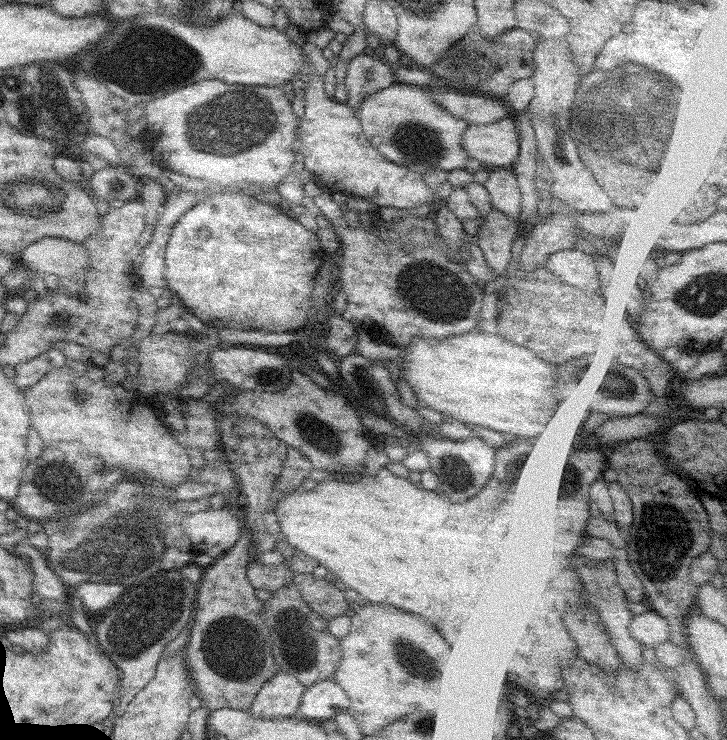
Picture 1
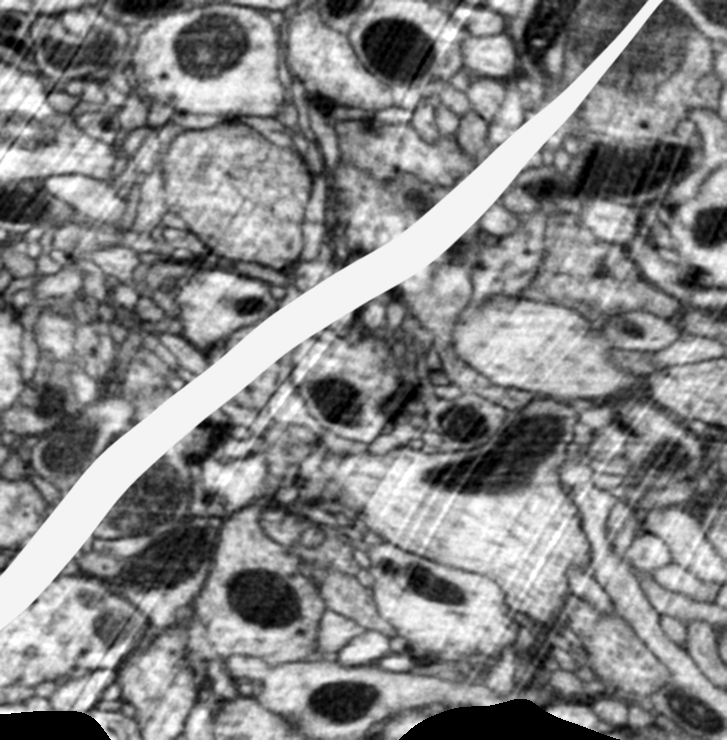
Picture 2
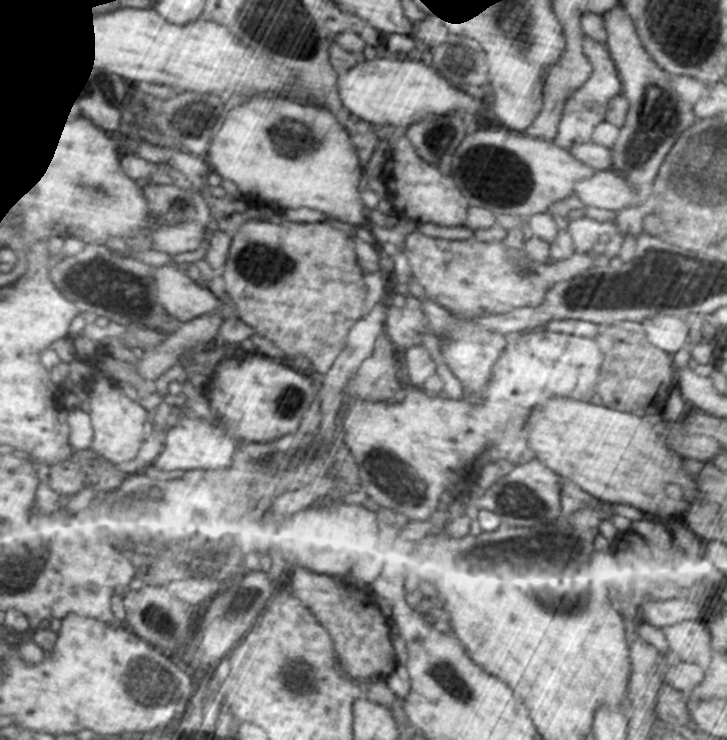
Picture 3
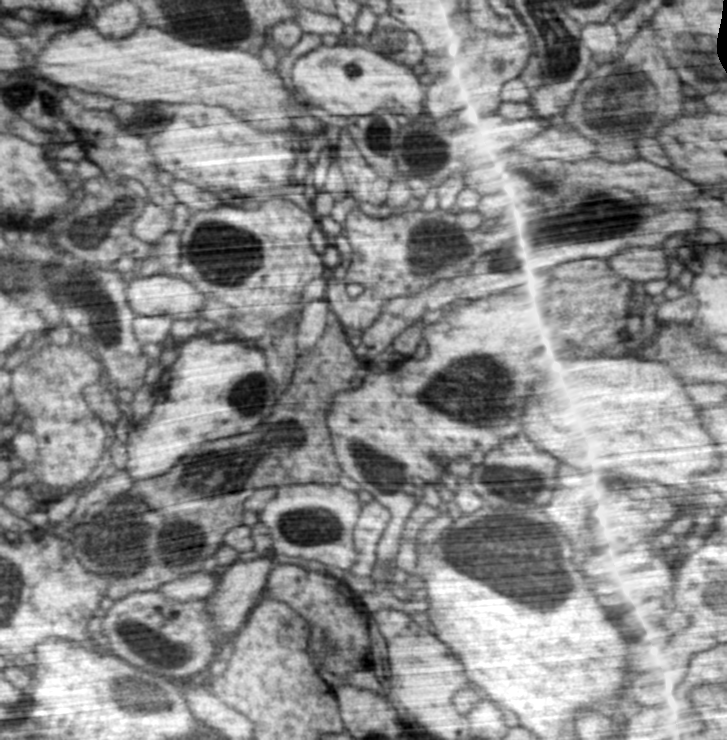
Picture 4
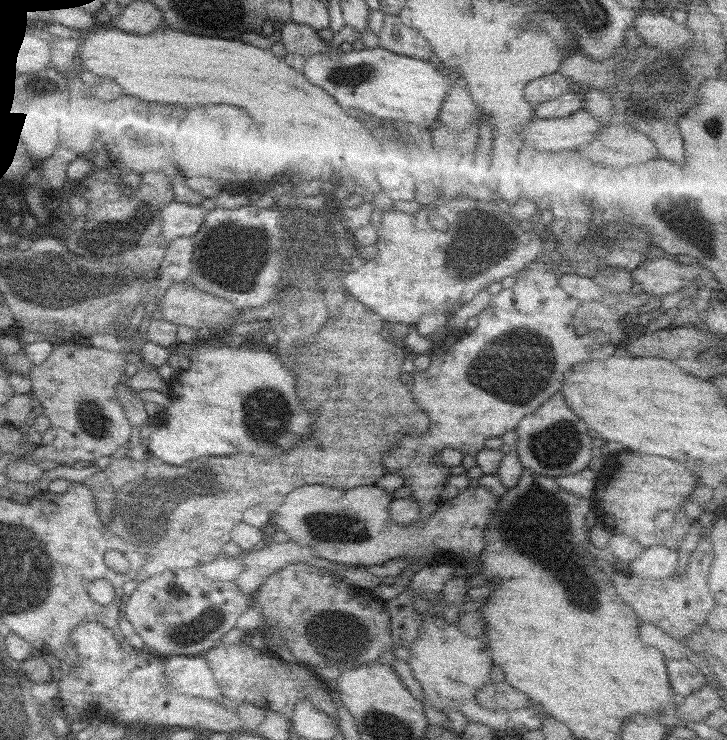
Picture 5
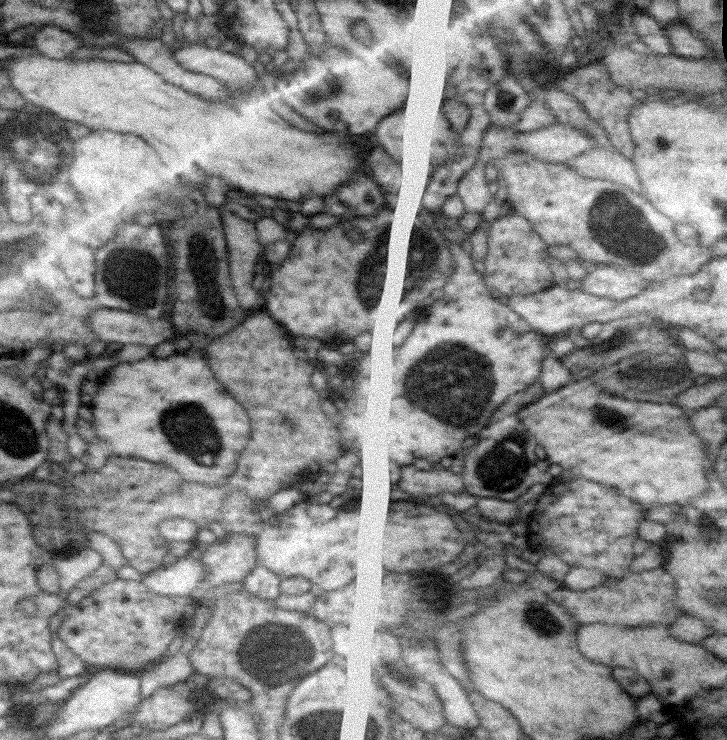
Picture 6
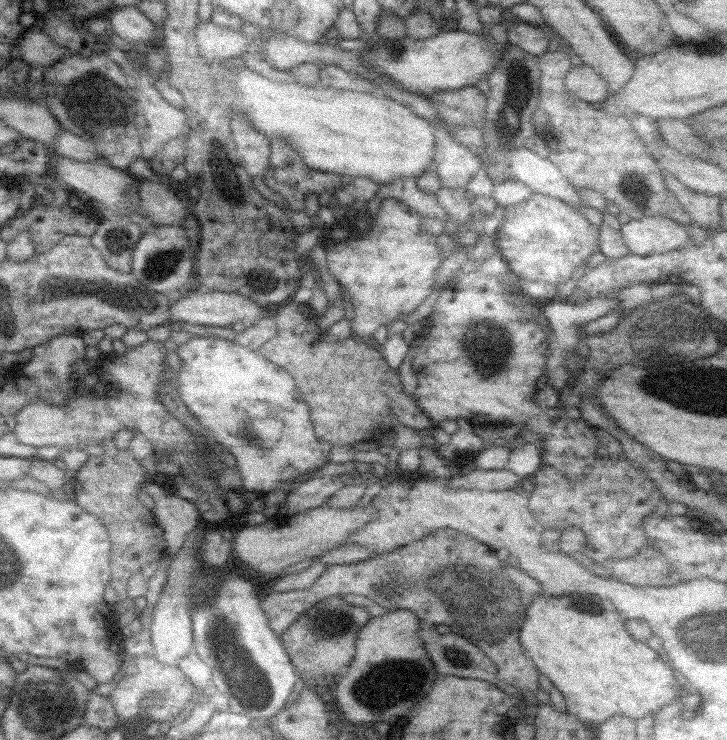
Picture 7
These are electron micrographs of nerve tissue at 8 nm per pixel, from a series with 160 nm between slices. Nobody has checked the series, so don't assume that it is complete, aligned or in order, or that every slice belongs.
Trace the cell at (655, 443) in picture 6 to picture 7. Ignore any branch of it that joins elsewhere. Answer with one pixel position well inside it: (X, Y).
(717, 413)

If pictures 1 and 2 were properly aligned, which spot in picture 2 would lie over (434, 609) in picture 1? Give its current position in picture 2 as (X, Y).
(455, 550)

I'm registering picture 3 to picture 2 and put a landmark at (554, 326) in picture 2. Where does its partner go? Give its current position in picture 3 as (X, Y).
(590, 419)

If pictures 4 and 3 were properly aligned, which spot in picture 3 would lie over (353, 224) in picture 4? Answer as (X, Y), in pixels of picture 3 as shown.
(412, 246)

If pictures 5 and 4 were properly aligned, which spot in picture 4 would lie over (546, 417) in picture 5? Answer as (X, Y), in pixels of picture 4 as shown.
(520, 450)

